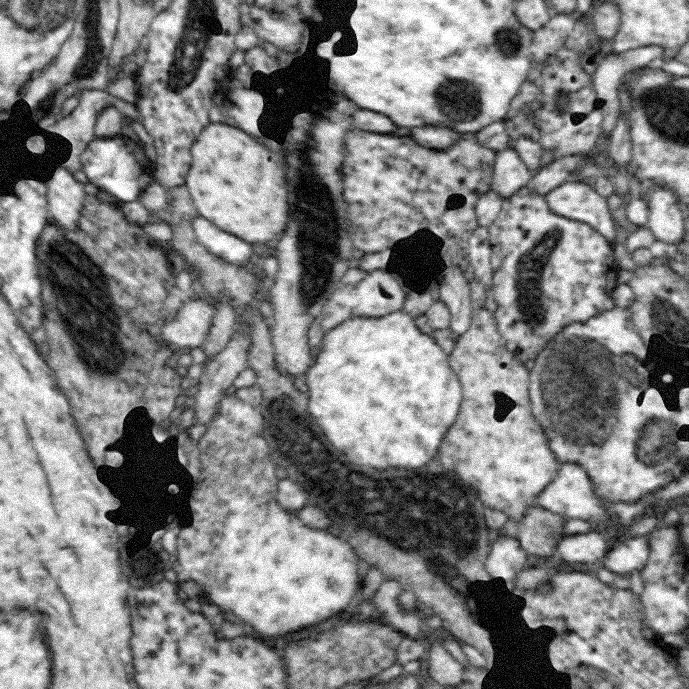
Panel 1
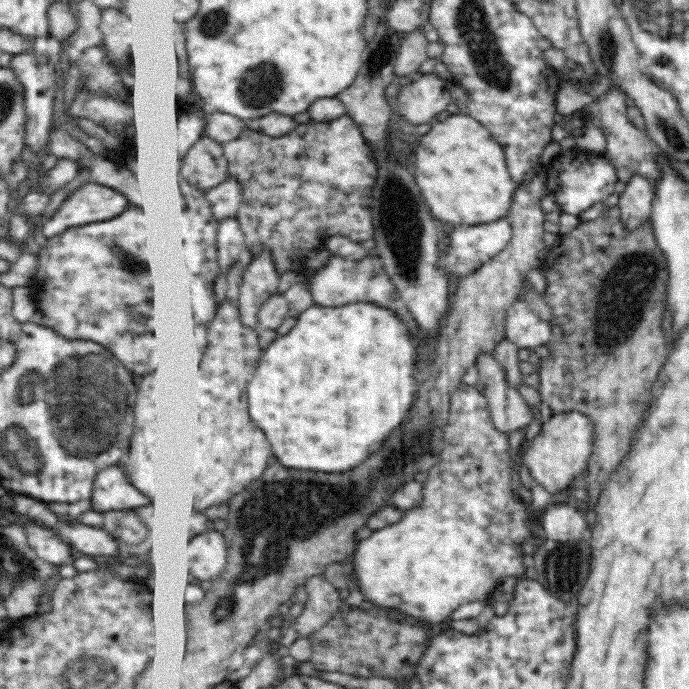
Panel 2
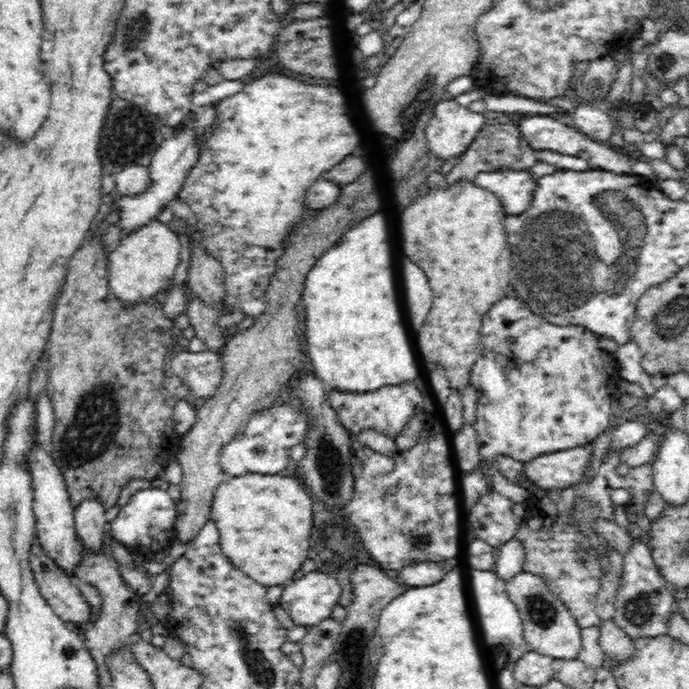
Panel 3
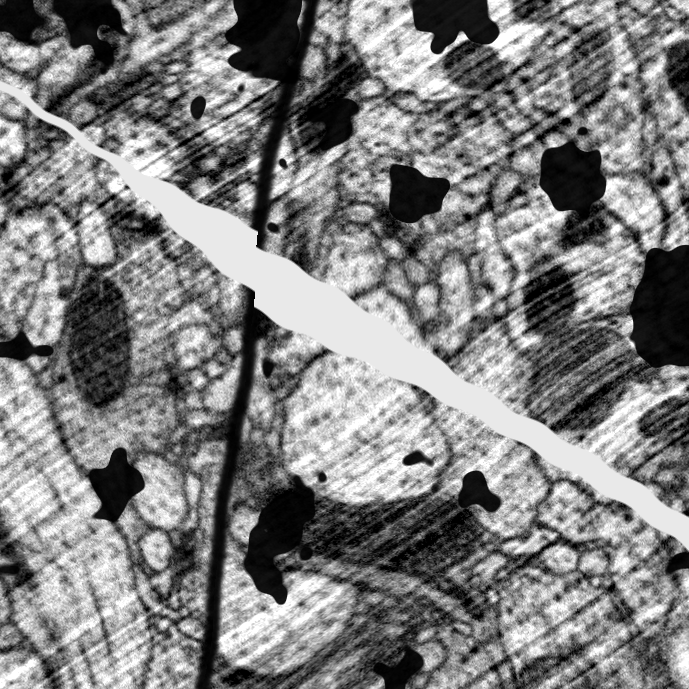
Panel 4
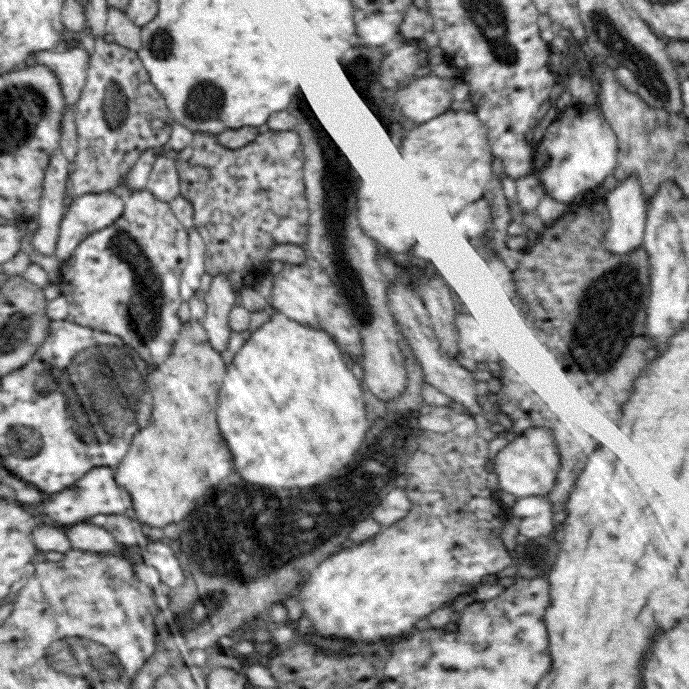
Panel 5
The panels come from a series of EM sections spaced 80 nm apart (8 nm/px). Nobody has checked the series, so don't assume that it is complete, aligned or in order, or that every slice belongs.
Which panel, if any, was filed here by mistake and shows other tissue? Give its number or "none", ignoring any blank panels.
none

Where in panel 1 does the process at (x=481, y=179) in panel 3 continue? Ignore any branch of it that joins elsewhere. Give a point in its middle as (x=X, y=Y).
(x=571, y=494)

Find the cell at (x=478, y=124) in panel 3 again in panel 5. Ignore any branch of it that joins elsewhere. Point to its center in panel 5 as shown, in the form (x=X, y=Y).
(x=158, y=556)

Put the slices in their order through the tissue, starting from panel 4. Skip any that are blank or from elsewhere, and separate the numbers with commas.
4, 5, 1, 2, 3

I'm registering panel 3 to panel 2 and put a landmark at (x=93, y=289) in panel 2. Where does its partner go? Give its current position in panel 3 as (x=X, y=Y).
(x=559, y=384)

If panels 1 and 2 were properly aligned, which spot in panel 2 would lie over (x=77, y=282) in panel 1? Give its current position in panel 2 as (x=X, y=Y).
(x=623, y=295)

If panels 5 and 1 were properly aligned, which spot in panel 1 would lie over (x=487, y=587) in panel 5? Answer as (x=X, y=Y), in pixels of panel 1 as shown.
(x=189, y=595)

